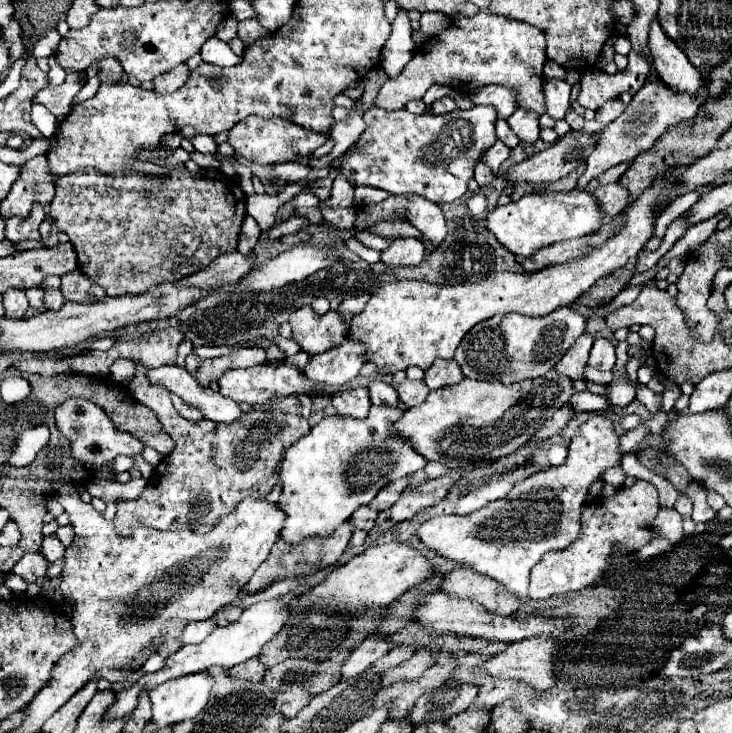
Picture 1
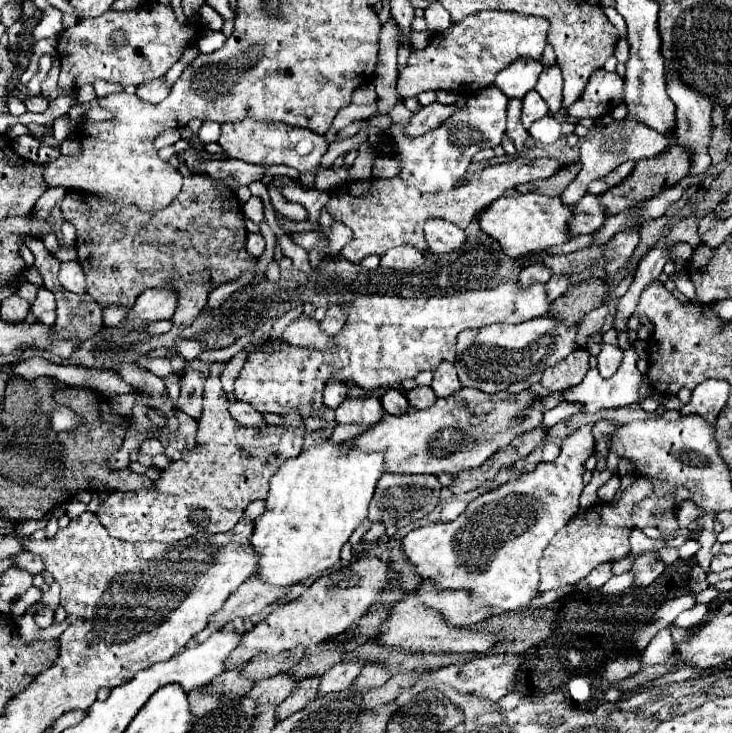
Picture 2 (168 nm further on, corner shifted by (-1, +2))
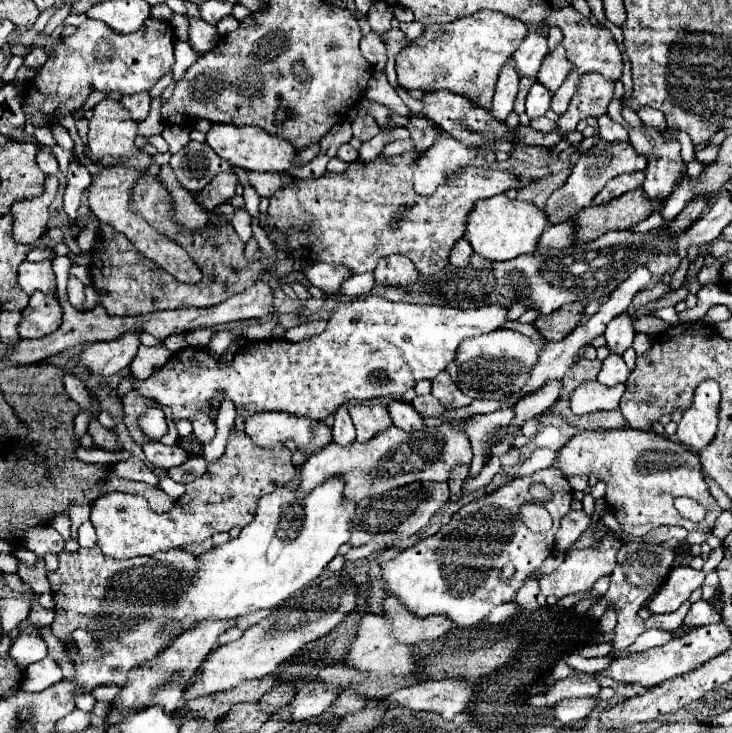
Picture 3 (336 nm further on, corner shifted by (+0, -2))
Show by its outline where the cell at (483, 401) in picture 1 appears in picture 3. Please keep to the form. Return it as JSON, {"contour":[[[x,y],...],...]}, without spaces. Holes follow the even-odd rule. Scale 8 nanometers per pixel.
{"contour":[[[469,417],[443,421],[437,427],[437,433],[403,431],[391,425],[385,431],[377,433],[367,443],[355,441],[347,447],[329,443],[303,463],[303,475],[297,489],[311,491],[331,475],[345,475],[347,481],[345,495],[349,495],[349,499],[359,503],[363,497],[379,495],[389,489],[409,485],[413,481],[439,481],[439,483],[447,481],[457,465],[469,465],[473,459],[471,441],[467,433],[461,429],[467,421]]]}

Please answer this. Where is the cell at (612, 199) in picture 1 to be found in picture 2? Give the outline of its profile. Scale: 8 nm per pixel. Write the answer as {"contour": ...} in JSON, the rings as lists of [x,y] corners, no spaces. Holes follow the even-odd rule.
{"contour":[[[586,195],[580,203],[574,205],[572,209],[572,223],[570,223],[570,235],[578,237],[582,233],[594,233],[598,227],[602,227],[606,215],[604,209],[598,203],[596,195]]]}

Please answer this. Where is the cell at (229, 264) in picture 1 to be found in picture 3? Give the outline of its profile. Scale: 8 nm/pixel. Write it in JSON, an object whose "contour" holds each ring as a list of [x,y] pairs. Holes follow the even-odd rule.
{"contour":[[[127,331],[125,335],[119,335],[113,341],[93,343],[83,349],[81,363],[89,367],[95,375],[105,375],[105,377],[115,375],[133,361],[141,345],[139,337],[141,331]]]}

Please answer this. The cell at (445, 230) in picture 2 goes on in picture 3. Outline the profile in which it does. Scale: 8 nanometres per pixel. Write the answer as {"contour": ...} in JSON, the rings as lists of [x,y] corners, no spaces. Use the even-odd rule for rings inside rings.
{"contour":[[[459,239],[453,249],[451,249],[451,255],[449,255],[449,263],[455,265],[455,267],[463,267],[465,263],[469,263],[469,257],[471,257],[473,249],[469,245],[467,239]]]}

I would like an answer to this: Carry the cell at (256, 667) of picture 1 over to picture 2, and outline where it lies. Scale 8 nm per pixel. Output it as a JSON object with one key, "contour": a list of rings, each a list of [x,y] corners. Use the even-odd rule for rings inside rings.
{"contour":[[[240,669],[234,671],[226,671],[222,675],[218,675],[218,679],[212,679],[204,691],[218,695],[218,693],[232,693],[232,695],[246,695],[246,691],[252,689],[252,681],[240,677]]]}

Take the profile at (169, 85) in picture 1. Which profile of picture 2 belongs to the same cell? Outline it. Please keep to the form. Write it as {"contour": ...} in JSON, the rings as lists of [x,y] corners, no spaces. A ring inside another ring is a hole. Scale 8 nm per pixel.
{"contour":[[[162,77],[136,87],[136,95],[146,103],[160,103],[162,99],[168,97],[168,91],[170,91],[170,85]]]}

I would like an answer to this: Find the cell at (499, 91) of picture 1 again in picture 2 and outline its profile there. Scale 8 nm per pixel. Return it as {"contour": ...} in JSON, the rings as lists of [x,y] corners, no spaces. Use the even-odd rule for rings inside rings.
{"contour":[[[516,59],[514,63],[510,63],[510,67],[498,73],[496,87],[500,87],[508,99],[522,99],[530,89],[534,89],[542,69],[544,67],[538,59]]]}

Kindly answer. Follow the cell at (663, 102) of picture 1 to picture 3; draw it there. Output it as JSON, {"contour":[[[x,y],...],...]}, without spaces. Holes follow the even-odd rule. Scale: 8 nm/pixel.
{"contour":[[[603,139],[597,141],[589,151],[579,155],[577,163],[571,169],[567,183],[549,197],[547,207],[545,207],[545,215],[547,215],[549,223],[555,225],[555,223],[561,223],[561,221],[575,217],[583,207],[587,207],[593,201],[593,197],[605,187],[605,183],[609,179],[623,175],[623,173],[643,171],[645,167],[647,167],[647,157],[639,155],[631,143],[607,143]]]}

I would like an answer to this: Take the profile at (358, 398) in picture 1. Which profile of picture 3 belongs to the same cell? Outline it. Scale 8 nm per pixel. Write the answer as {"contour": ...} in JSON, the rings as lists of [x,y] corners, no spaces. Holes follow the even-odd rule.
{"contour":[[[349,405],[349,415],[357,429],[357,441],[369,441],[381,429],[387,429],[393,421],[385,405]]]}

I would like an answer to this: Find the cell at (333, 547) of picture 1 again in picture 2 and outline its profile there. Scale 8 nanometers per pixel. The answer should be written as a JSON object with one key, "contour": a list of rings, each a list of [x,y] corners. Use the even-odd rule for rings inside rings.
{"contour":[[[254,575],[244,581],[222,605],[220,611],[216,611],[210,619],[208,625],[202,633],[194,635],[194,639],[190,639],[190,643],[186,647],[194,647],[200,645],[210,633],[220,631],[226,623],[234,621],[234,619],[250,619],[252,615],[260,613],[266,605],[272,605],[278,601],[278,597],[282,599],[286,595],[288,589],[278,589],[278,587],[270,587],[266,585],[262,579],[256,579]]]}

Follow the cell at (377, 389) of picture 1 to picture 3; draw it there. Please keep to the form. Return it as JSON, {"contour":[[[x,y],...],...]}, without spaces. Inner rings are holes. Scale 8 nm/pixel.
{"contour":[[[391,401],[387,405],[389,415],[393,419],[393,425],[397,425],[403,431],[413,431],[413,429],[421,429],[423,427],[423,419],[421,415],[417,415],[417,411],[411,407],[411,403],[405,401]]]}

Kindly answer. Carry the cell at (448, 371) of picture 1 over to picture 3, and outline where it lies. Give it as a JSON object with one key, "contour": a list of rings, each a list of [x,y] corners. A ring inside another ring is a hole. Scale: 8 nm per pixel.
{"contour":[[[441,371],[435,379],[433,379],[433,395],[443,403],[445,409],[459,409],[459,407],[467,407],[471,403],[471,399],[459,391],[459,387],[451,381],[447,371]]]}

